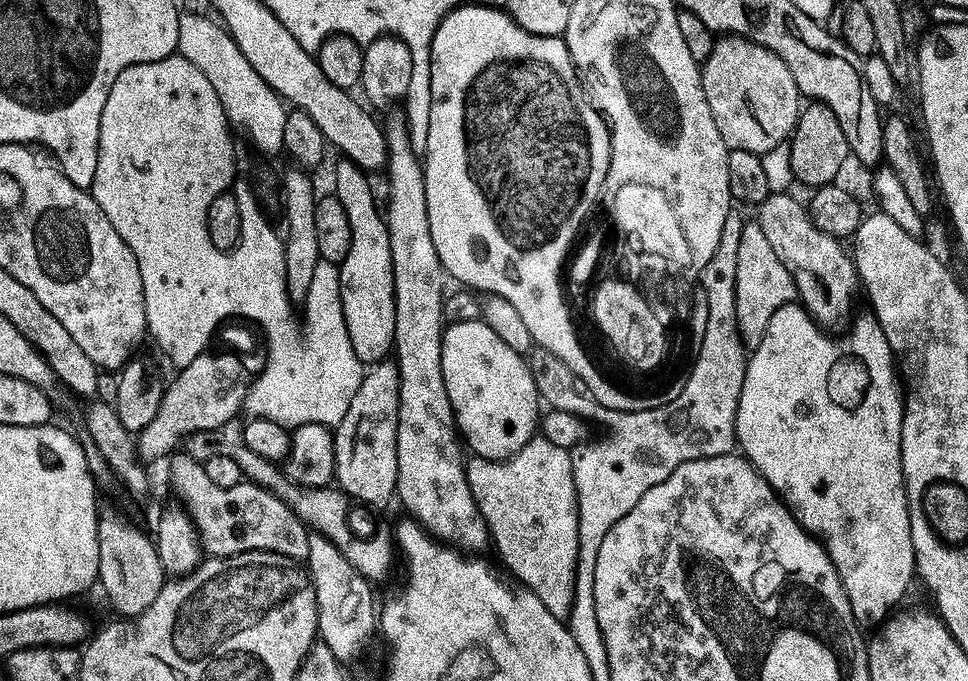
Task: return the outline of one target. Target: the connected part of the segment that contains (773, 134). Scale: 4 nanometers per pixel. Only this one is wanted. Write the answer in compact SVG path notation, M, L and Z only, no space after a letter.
M717 51L708 69L706 87L710 110L714 114L714 126L718 126L718 138L722 138L729 153L762 157L768 152L779 152L791 143L794 130L798 130L798 122L804 117L806 105L786 66L782 66L772 55L749 51Z

